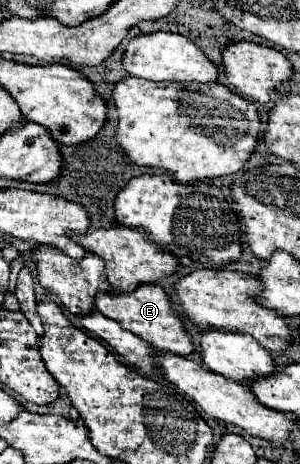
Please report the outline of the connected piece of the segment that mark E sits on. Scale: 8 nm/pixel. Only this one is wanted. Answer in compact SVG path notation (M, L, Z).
M139 285L131 293L121 293L121 291L99 291L95 297L95 307L101 311L105 317L119 321L119 325L131 333L135 333L139 339L147 341L159 351L169 351L175 355L189 355L193 353L193 341L185 331L183 317L181 313L171 305L169 295L159 287L159 285Z

